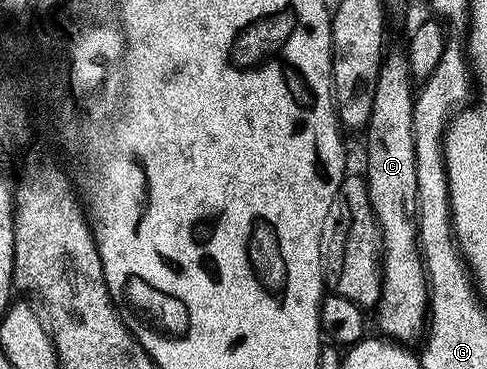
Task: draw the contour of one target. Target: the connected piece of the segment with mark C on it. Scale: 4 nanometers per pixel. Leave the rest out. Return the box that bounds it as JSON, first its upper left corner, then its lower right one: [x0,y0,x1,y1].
[363,51,430,342]

